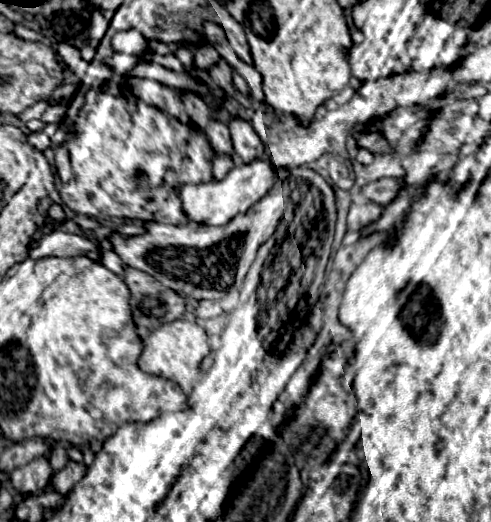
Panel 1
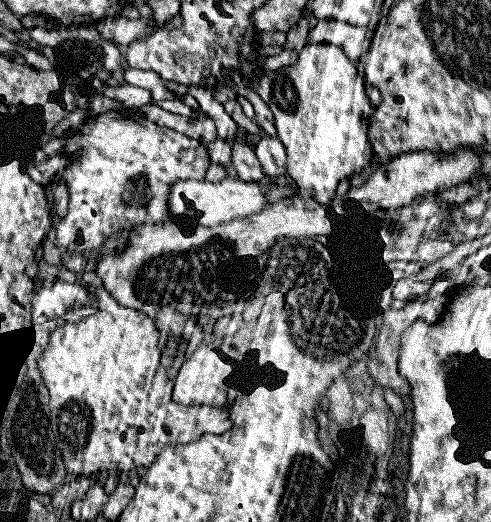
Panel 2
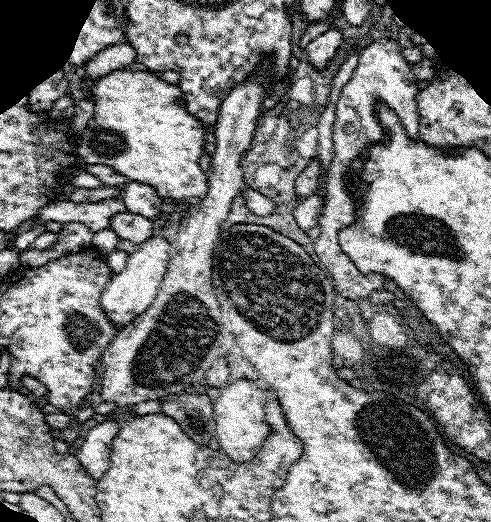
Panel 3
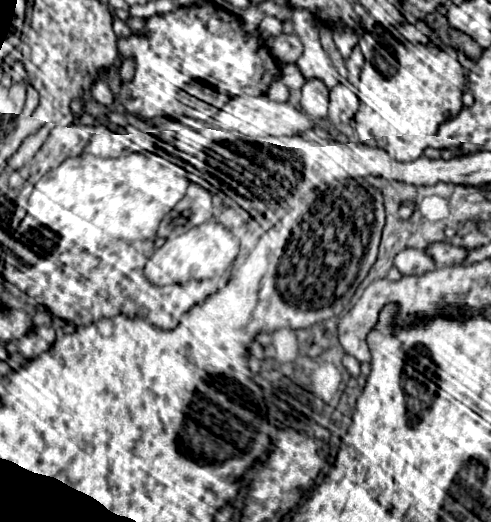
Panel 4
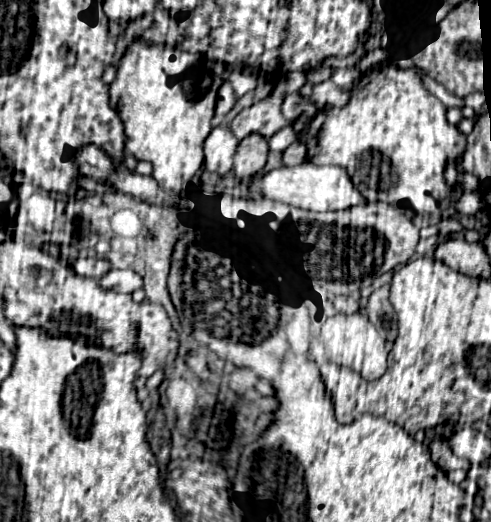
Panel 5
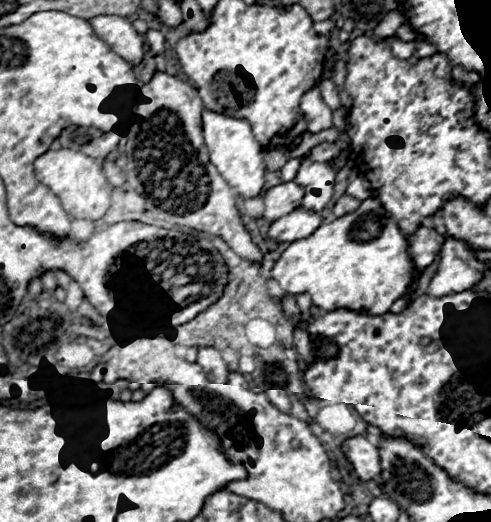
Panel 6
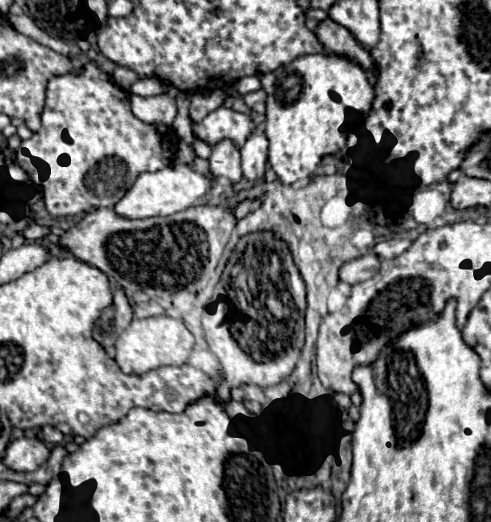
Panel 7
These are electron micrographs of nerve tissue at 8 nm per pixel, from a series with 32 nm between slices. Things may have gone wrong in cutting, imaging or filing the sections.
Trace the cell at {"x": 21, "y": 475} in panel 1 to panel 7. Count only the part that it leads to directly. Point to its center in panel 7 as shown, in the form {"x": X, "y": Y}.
{"x": 25, "y": 456}

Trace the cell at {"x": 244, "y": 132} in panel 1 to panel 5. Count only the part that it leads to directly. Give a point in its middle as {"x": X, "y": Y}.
{"x": 248, "y": 159}

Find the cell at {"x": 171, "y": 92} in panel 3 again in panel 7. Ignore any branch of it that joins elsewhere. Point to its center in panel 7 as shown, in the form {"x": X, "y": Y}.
{"x": 317, "y": 100}

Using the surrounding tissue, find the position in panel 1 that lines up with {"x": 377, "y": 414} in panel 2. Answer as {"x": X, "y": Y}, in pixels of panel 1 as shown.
{"x": 335, "y": 397}

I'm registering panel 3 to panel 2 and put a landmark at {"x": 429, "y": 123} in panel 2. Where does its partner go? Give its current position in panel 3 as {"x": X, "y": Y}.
{"x": 225, "y": 60}

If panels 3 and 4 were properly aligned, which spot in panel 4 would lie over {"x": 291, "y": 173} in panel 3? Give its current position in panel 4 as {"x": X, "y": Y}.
{"x": 442, "y": 231}

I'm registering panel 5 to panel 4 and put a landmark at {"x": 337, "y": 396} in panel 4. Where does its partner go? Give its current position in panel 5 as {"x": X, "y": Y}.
{"x": 169, "y": 410}

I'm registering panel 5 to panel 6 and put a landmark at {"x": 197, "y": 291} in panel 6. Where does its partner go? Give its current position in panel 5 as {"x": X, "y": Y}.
{"x": 194, "y": 264}

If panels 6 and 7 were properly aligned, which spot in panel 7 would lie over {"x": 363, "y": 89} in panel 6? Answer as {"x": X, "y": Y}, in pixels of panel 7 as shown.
{"x": 149, "y": 57}

